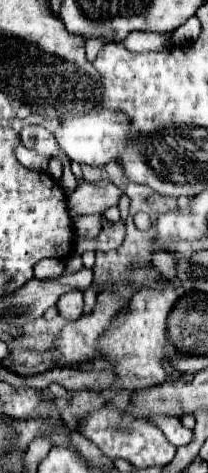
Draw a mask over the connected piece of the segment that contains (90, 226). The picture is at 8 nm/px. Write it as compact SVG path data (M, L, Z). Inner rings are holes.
M79 216L73 222L73 230L79 238L95 238L101 230L101 216Z

